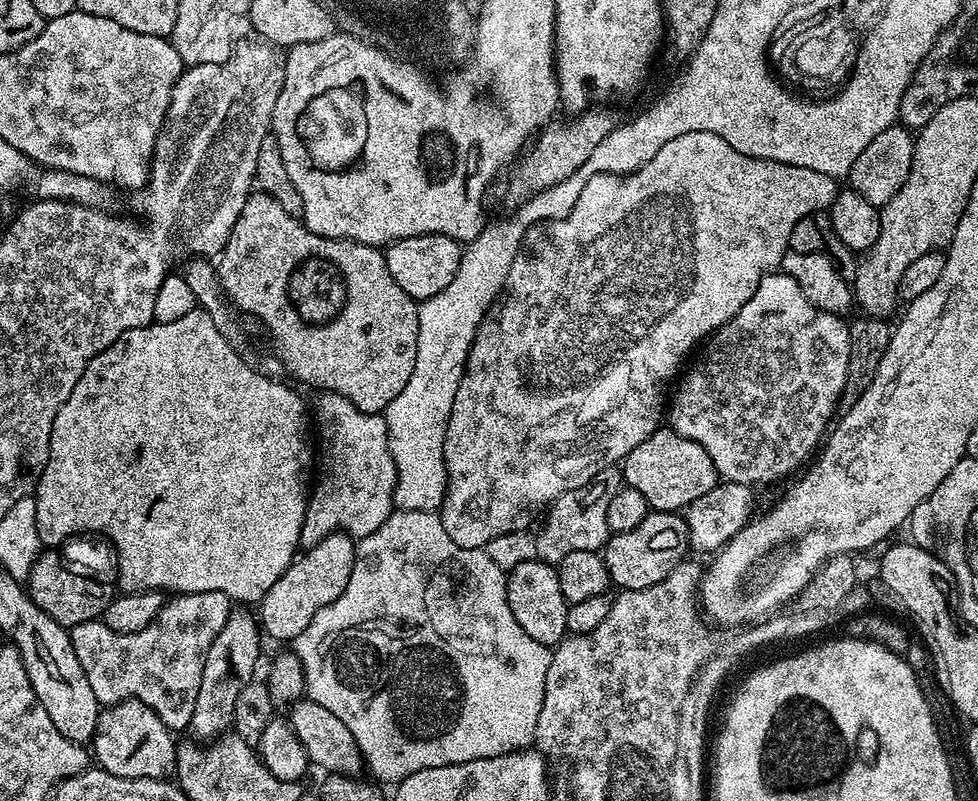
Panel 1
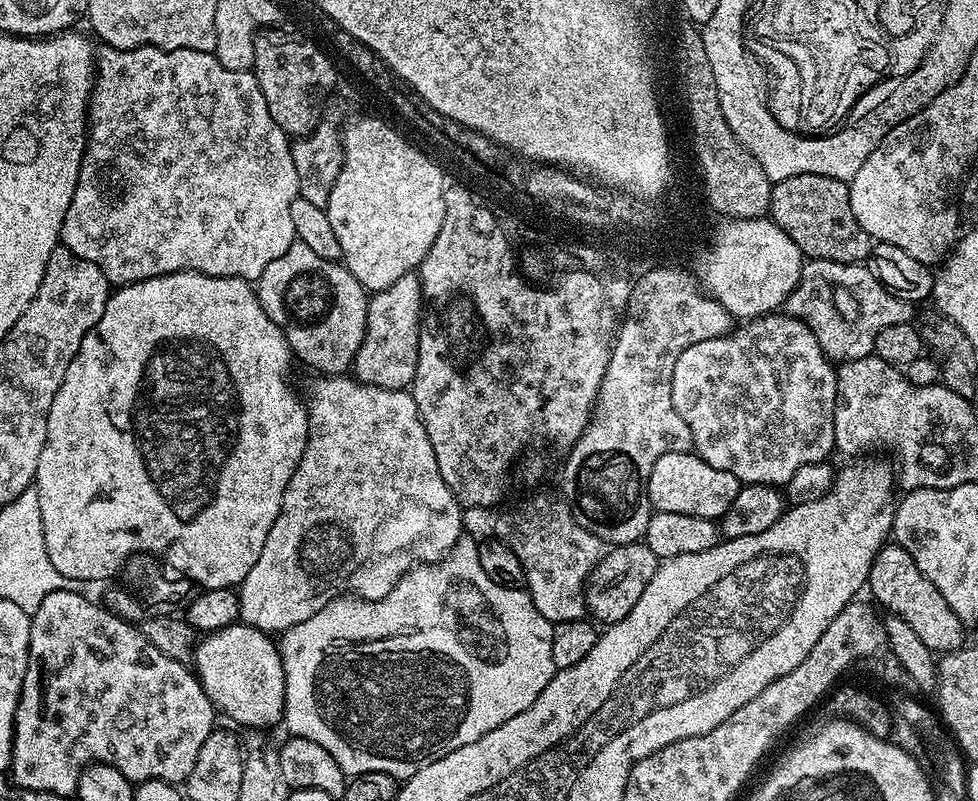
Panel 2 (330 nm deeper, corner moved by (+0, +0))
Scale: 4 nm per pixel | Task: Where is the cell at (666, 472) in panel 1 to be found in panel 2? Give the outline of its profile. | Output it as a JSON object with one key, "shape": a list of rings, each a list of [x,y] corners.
{"shape":[[[695,451],[667,452],[654,462],[648,471],[646,496],[657,512],[670,514],[694,514],[707,520],[719,521],[730,510],[734,498],[738,498],[742,482],[726,470],[714,470]]]}

